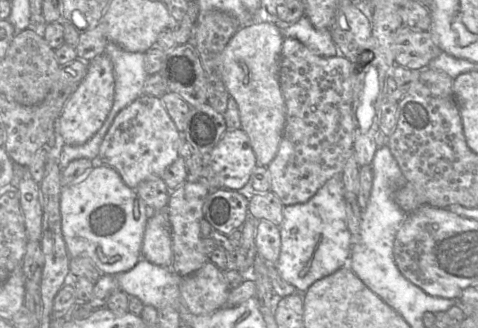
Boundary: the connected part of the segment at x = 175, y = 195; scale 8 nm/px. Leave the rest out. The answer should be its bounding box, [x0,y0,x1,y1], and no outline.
[166,181,213,277]

